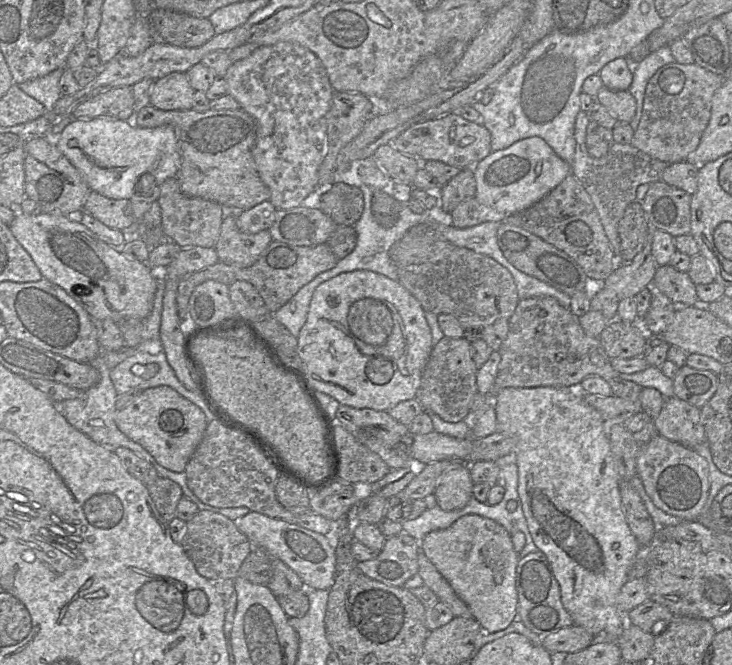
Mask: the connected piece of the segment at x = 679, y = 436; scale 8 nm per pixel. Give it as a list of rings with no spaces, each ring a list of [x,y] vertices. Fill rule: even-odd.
[[[676,396],[666,398],[654,425],[659,435],[688,448],[706,441],[700,408]]]

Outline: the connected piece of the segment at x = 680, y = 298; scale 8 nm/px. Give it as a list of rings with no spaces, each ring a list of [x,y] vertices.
[[[671,265],[658,266],[651,288],[667,296],[677,307],[700,305],[693,283],[687,272],[680,272]]]

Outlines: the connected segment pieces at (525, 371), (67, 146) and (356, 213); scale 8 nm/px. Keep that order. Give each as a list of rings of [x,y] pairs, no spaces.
[[[535,296],[519,300],[508,319],[508,334],[498,353],[501,360],[490,392],[495,397],[507,387],[561,387],[579,389],[580,383],[591,375],[600,376],[609,383],[614,396],[639,401],[643,387],[624,379],[614,370],[599,338],[589,337],[582,329],[579,317],[560,305],[553,297]]]
[[[110,116],[74,119],[62,133],[54,137],[57,148],[81,173],[90,191],[110,199],[130,199],[135,183],[143,174],[151,174],[156,186],[177,176],[180,155],[172,126],[141,128],[133,121]]]
[[[335,182],[319,196],[317,207],[337,227],[354,226],[363,213],[364,198],[359,187]]]

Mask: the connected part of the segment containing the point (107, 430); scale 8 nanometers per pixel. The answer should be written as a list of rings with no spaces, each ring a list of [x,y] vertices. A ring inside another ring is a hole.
[[[102,351],[100,354],[90,363],[93,368],[95,368],[99,373],[98,382],[91,388],[83,391],[81,396],[75,399],[65,400],[62,402],[57,402],[57,409],[65,417],[70,425],[76,428],[78,431],[82,432],[88,436],[91,440],[105,448],[113,451],[113,449],[118,447],[123,447],[131,450],[137,456],[149,462],[157,471],[160,477],[167,478],[175,483],[177,483],[183,492],[183,495],[187,497],[190,501],[197,505],[200,511],[210,511],[226,516],[230,520],[234,521],[238,518],[243,517],[248,514],[250,510],[246,507],[236,507],[236,508],[217,508],[201,502],[197,496],[189,489],[186,482],[185,472],[175,473],[173,471],[167,470],[166,468],[159,465],[151,454],[149,454],[142,446],[132,441],[126,437],[116,426],[115,417],[117,410],[115,408],[115,400],[117,397],[117,392],[110,379],[110,370],[106,366],[106,352]]]

